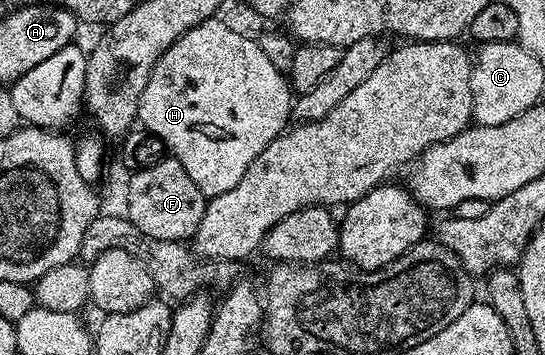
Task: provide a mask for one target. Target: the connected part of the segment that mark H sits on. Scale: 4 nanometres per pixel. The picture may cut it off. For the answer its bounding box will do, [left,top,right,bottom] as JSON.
[137,18,292,198]

